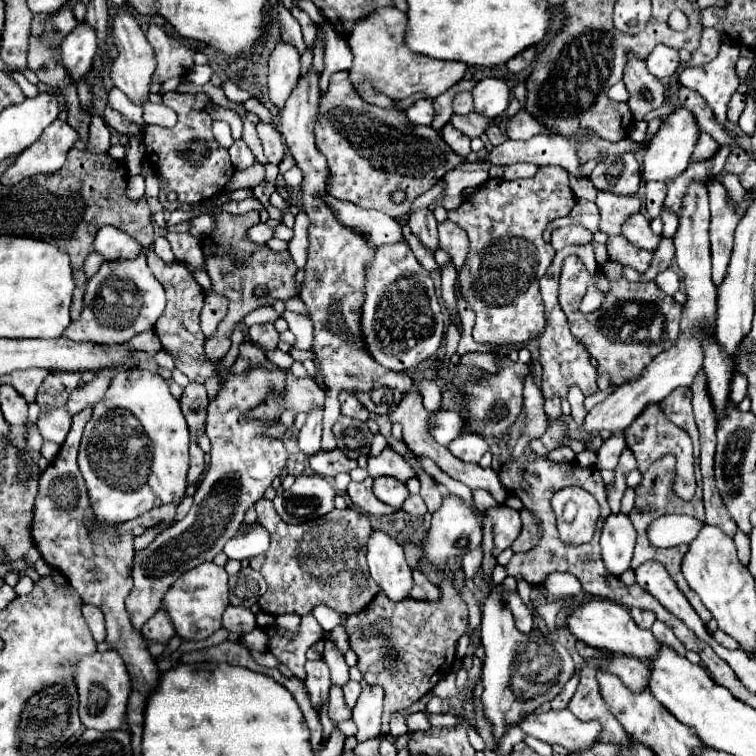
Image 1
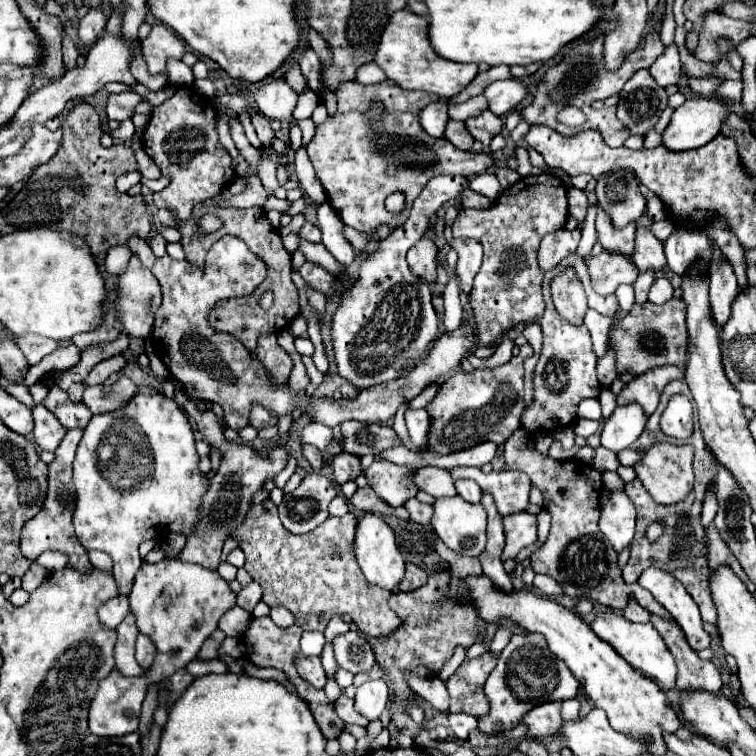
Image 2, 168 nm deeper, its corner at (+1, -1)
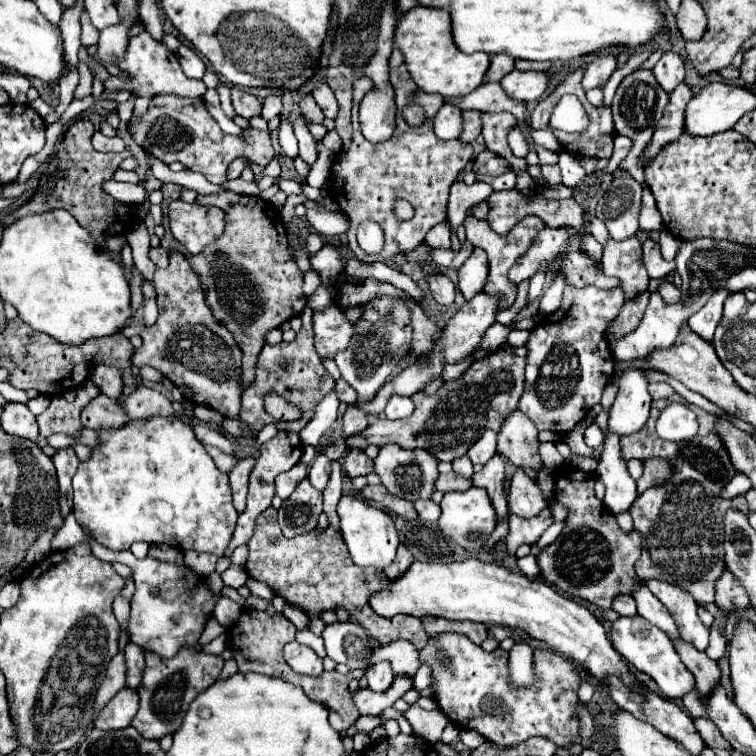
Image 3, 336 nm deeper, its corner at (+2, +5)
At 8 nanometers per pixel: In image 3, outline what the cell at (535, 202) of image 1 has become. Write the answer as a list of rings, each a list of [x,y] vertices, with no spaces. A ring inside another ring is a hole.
[[[529,215],[529,217],[525,217],[523,221],[519,221],[507,235],[497,235],[489,225],[487,225],[487,221],[477,221],[475,217],[465,217],[465,229],[467,229],[467,241],[471,243],[471,245],[475,245],[475,247],[479,247],[479,249],[483,249],[485,253],[487,253],[487,257],[489,257],[489,281],[487,281],[487,285],[485,285],[485,293],[497,293],[497,295],[501,295],[503,297],[503,307],[507,309],[507,307],[511,307],[513,305],[513,301],[515,301],[515,297],[517,297],[517,285],[513,285],[511,281],[509,281],[509,277],[507,277],[507,271],[511,269],[511,265],[517,261],[517,257],[521,257],[527,249],[529,249],[529,245],[533,243],[533,237],[545,227],[545,223],[539,219],[539,217],[535,217],[535,215]]]

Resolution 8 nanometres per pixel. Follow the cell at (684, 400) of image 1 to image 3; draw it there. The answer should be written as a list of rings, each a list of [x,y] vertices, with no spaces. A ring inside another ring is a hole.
[[[679,395],[671,399],[659,399],[651,403],[649,421],[641,431],[633,435],[621,437],[621,449],[625,461],[638,459],[645,461],[651,457],[665,459],[673,473],[665,483],[655,483],[641,497],[635,499],[629,513],[633,517],[633,527],[643,535],[641,539],[641,557],[635,563],[637,577],[643,581],[661,579],[679,585],[689,591],[699,605],[713,603],[715,581],[725,571],[725,551],[723,551],[723,519],[729,509],[735,509],[743,515],[749,513],[749,505],[745,495],[737,495],[733,499],[721,499],[721,489],[733,479],[737,473],[729,453],[715,431],[717,417],[705,413],[703,409],[689,405]],[[669,403],[685,403],[699,419],[699,433],[693,441],[685,443],[669,443],[659,439],[655,433],[655,421]]]

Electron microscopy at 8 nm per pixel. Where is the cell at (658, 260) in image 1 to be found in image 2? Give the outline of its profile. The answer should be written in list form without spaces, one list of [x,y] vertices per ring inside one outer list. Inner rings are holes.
[[[644,271],[644,273],[638,275],[638,279],[632,285],[634,291],[636,291],[636,303],[646,303],[648,291],[650,291],[654,279],[656,279],[656,273],[654,271]]]

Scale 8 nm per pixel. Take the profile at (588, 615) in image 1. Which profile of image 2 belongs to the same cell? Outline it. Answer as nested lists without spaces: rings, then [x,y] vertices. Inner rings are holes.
[[[606,611],[606,613],[598,613],[594,617],[594,621],[590,623],[590,629],[606,643],[610,643],[636,671],[640,671],[642,675],[656,679],[662,687],[670,689],[676,685],[676,663],[672,653],[668,651],[666,643],[662,643],[662,637],[658,635],[658,631],[654,631],[652,623],[632,623],[628,621],[624,615],[614,613],[614,611]]]

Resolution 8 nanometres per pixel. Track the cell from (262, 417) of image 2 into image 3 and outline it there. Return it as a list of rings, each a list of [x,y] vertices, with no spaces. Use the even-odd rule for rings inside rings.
[[[308,306],[301,311],[300,318],[302,327],[291,343],[279,343],[279,345],[265,345],[259,359],[257,359],[257,375],[255,375],[255,383],[253,387],[249,387],[243,393],[243,407],[239,413],[239,421],[243,421],[245,425],[249,425],[253,429],[253,433],[257,435],[265,425],[273,423],[273,419],[265,413],[263,409],[263,395],[267,391],[277,391],[281,397],[289,399],[289,401],[297,401],[297,405],[301,405],[301,409],[305,409],[303,417],[301,417],[301,425],[305,427],[311,417],[313,417],[313,409],[315,405],[335,387],[333,377],[325,371],[321,359],[317,357],[317,351],[313,349],[313,327],[309,325],[313,317],[313,311]]]

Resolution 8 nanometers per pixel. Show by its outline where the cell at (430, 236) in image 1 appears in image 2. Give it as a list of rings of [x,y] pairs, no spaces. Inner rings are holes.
[[[428,235],[418,239],[414,247],[410,247],[408,251],[408,263],[414,275],[426,281],[434,281],[436,279],[436,255],[438,255],[438,247],[434,239],[430,239]]]

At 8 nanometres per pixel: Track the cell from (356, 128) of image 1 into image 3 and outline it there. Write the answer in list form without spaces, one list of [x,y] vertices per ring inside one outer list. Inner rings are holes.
[[[405,65],[397,67],[391,71],[391,83],[393,89],[397,91],[397,131],[393,137],[385,143],[369,143],[359,129],[359,119],[357,119],[357,109],[361,99],[369,89],[373,89],[373,81],[367,77],[361,77],[355,81],[353,89],[353,145],[349,145],[347,151],[339,153],[335,163],[333,163],[333,183],[331,183],[331,197],[335,203],[345,211],[349,217],[349,249],[355,253],[355,257],[363,263],[371,261],[385,261],[397,253],[409,253],[413,251],[419,243],[423,243],[425,233],[445,221],[445,207],[447,207],[447,197],[449,197],[449,187],[457,179],[457,175],[465,169],[465,165],[473,157],[473,147],[463,141],[443,141],[433,133],[433,117],[445,103],[441,95],[425,95],[411,79],[409,71]],[[409,103],[421,103],[427,113],[427,121],[413,129],[405,123],[401,111]],[[397,199],[405,199],[413,205],[415,215],[409,221],[401,221],[395,217],[393,207]],[[363,221],[375,221],[381,225],[383,235],[385,235],[385,247],[377,255],[365,253],[359,243],[357,243],[357,227]]]

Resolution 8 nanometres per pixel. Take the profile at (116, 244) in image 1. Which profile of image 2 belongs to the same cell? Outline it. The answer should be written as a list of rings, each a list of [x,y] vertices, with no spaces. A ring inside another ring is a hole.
[[[130,237],[126,245],[128,245],[128,249],[132,251],[132,255],[136,255],[136,257],[140,259],[140,263],[142,263],[144,267],[150,267],[150,263],[154,261],[154,253],[152,253],[150,245],[148,245],[144,239],[140,239],[140,237]]]

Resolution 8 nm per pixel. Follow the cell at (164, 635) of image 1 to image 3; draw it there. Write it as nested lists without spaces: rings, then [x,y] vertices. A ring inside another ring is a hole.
[[[127,643],[123,649],[125,655],[125,665],[127,665],[127,683],[125,687],[129,689],[137,689],[141,683],[141,673],[145,667],[145,657],[143,657],[143,649],[135,643]]]

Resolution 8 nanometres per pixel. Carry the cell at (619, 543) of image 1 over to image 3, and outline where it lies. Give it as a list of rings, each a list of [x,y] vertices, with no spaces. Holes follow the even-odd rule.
[[[617,433],[605,435],[603,451],[595,475],[607,489],[603,499],[605,509],[609,509],[609,513],[613,515],[621,511],[629,511],[629,507],[637,497],[637,489],[635,489],[635,479],[627,471],[627,463],[623,459]]]

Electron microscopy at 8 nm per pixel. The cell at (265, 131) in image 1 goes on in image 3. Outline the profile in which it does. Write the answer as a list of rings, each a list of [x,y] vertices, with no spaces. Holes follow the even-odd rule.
[[[239,87],[231,89],[231,101],[233,101],[235,113],[245,117],[245,119],[257,117],[261,113],[261,103],[257,101],[257,97],[253,97],[251,93],[247,93],[247,91],[239,89]]]

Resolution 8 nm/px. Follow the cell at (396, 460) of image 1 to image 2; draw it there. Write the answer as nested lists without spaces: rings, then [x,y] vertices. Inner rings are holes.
[[[420,467],[420,469],[414,469],[410,477],[420,491],[426,491],[436,499],[446,497],[446,495],[456,495],[454,481],[450,479],[450,473],[446,469]]]

